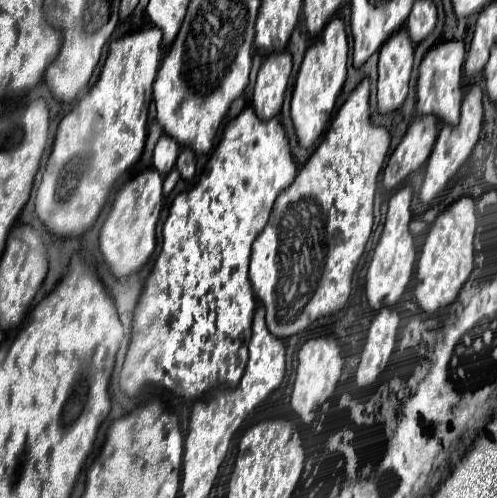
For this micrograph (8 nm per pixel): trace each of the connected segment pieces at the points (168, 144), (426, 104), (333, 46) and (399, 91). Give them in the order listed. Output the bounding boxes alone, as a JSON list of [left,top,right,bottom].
[[154,136,178,176],[416,40,464,126],[290,18,348,148],[378,30,414,114]]

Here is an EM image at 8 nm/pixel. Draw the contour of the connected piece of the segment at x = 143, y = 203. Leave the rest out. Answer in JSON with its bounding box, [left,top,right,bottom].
[100,168,162,278]

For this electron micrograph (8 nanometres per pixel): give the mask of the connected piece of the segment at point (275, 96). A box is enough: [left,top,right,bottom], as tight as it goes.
[252,52,292,120]

